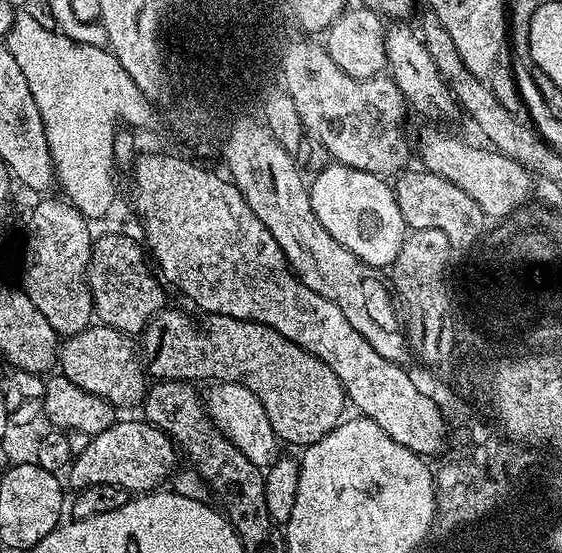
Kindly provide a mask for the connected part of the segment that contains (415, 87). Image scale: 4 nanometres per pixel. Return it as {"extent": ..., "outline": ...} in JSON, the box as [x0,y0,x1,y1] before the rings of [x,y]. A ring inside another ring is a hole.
{"extent":[384,22,460,121],"outline":[[[390,22],[385,25],[386,37],[384,38],[384,50],[386,51],[386,66],[390,79],[396,82],[396,86],[404,94],[407,105],[414,108],[422,116],[427,116],[427,121],[450,120],[460,112],[458,101],[449,86],[436,68],[432,55],[428,54],[421,35],[406,22]]]}

